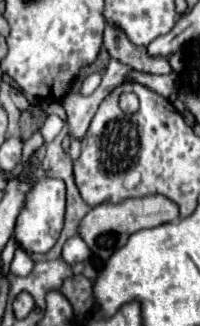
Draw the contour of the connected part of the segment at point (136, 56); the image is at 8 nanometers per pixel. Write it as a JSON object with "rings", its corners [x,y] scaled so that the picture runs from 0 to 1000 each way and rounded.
{"rings":[[[530,74],[520,86],[520,147],[550,160],[570,184],[600,184],[610,196],[750,227],[850,227],[860,202],[840,178],[770,178],[740,172],[730,141],[680,141],[580,86],[580,74]]]}

